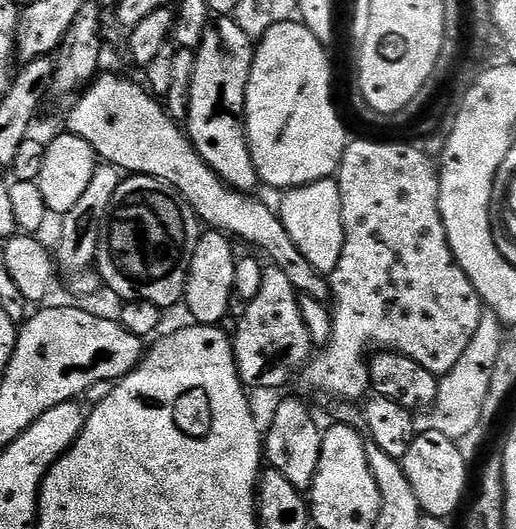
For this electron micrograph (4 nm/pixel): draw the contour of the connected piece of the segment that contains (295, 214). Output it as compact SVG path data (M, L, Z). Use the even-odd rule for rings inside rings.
M324 177L310 185L288 190L284 194L279 208L279 216L283 227L287 227L287 235L291 235L291 243L299 247L307 263L315 267L315 271L326 275L333 273L339 263L339 255L343 255L345 232L343 231L343 199L339 195L339 187L333 177Z

